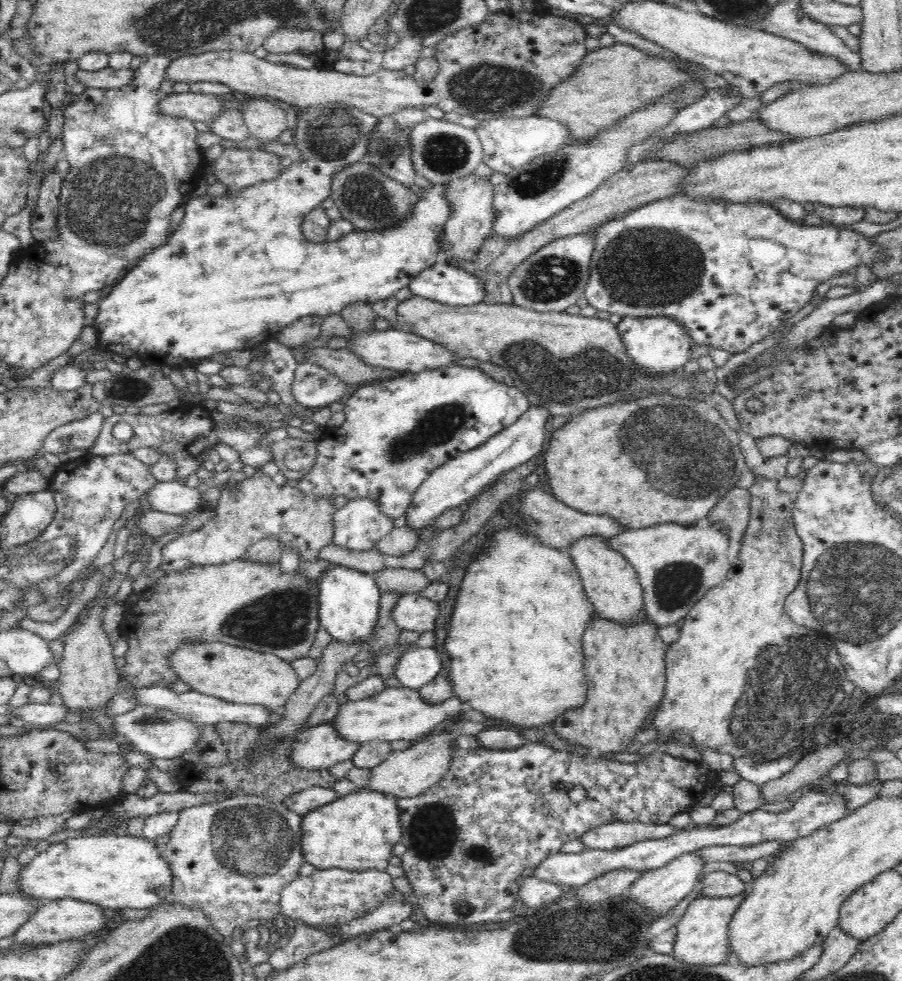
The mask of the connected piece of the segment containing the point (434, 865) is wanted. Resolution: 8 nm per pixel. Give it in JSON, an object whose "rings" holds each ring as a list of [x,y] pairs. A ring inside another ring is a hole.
{"rings":[[[460,735],[456,736],[453,747],[453,762],[436,784],[433,784],[427,791],[421,792],[413,797],[399,798],[397,807],[400,811],[401,820],[401,842],[399,845],[399,855],[401,857],[401,866],[404,869],[405,876],[409,880],[411,890],[418,899],[418,904],[422,908],[425,917],[430,922],[444,924],[444,926],[461,926],[461,928],[473,928],[479,924],[492,924],[492,922],[506,922],[513,916],[514,903],[519,899],[519,888],[517,882],[520,875],[526,868],[534,868],[543,863],[546,858],[558,854],[560,848],[576,840],[593,828],[608,823],[631,823],[640,821],[644,824],[668,824],[674,814],[682,811],[690,812],[691,808],[698,803],[702,795],[708,792],[708,787],[715,786],[715,780],[719,780],[718,772],[712,771],[709,766],[703,762],[692,762],[678,757],[672,757],[667,753],[652,752],[648,757],[644,757],[640,762],[614,762],[614,760],[605,760],[602,756],[595,753],[590,756],[580,756],[574,752],[566,750],[554,750],[550,743],[543,741],[527,740],[522,746],[512,750],[490,750],[478,741],[478,735]],[[574,786],[582,786],[587,795],[584,801],[574,804],[568,797],[568,791]]]}

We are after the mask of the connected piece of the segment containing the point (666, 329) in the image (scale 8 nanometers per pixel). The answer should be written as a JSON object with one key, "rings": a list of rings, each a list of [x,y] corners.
{"rings":[[[623,316],[617,324],[617,329],[622,335],[622,341],[628,355],[639,369],[644,369],[646,375],[665,375],[674,369],[683,369],[684,364],[690,360],[694,339],[688,335],[684,325],[672,317]]]}

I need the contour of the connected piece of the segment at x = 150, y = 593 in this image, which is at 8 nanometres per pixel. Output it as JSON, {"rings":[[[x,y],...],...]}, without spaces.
{"rings":[[[244,558],[222,564],[196,565],[178,572],[169,572],[155,583],[138,591],[137,604],[127,605],[118,631],[128,643],[126,665],[119,670],[120,678],[130,686],[169,687],[178,682],[176,672],[168,666],[168,658],[187,643],[220,642],[256,652],[268,652],[284,661],[308,657],[320,620],[318,615],[317,580],[308,581],[297,571],[282,572],[279,562],[260,564]]]}

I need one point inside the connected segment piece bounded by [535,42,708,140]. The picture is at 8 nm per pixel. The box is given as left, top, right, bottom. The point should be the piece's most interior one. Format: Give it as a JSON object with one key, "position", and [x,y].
{"position":[609,82]}

